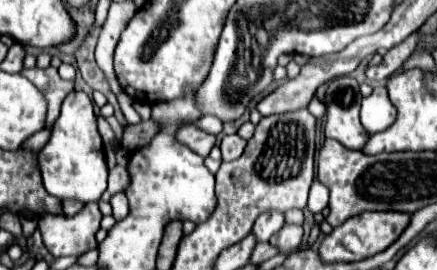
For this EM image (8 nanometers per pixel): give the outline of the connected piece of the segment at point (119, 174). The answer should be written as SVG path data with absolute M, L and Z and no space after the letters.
M116 165L114 169L110 169L108 188L106 189L106 193L103 193L101 200L108 202L114 193L124 191L128 187L128 183L130 183L130 175L128 175L126 167L124 165Z

